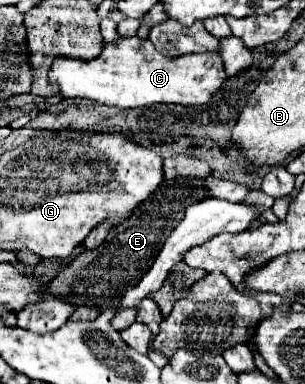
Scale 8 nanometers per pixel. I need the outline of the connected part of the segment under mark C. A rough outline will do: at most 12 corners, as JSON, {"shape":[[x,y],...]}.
{"shape":[[119,37],[91,61],[55,57],[67,99],[121,109],[203,105],[225,81],[217,53],[165,57]]}

